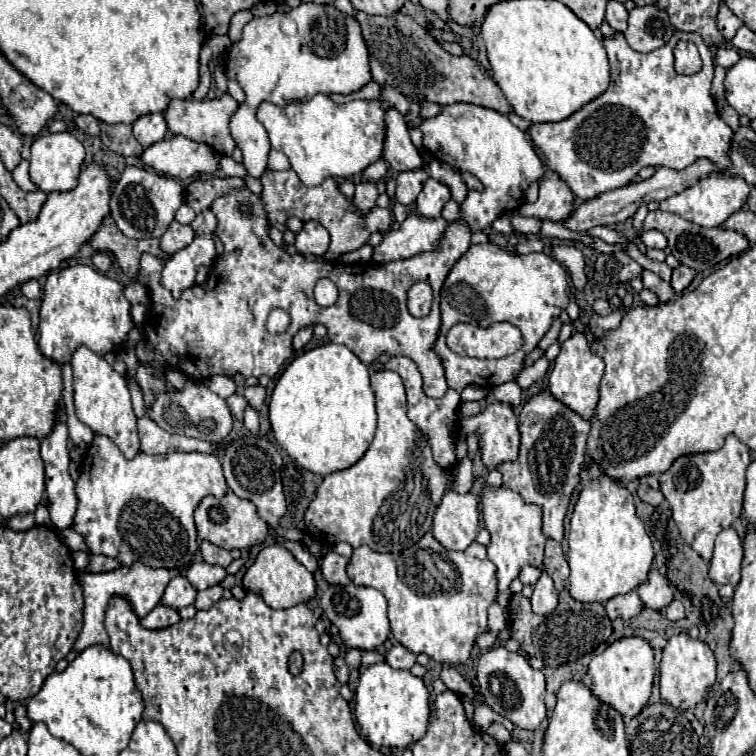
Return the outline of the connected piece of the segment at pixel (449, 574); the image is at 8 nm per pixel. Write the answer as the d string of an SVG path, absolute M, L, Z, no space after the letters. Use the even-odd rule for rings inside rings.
M430 532L400 554L380 554L368 546L354 548L348 562L348 578L356 586L372 586L388 600L388 618L394 638L414 654L428 654L442 664L464 664L470 658L476 634L486 632L486 610L496 602L496 564L488 560L486 546L474 542L464 552L446 550Z

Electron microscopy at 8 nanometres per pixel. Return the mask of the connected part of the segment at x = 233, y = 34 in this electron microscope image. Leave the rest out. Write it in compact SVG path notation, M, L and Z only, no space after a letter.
M240 10L232 16L230 20L230 30L228 30L228 36L232 42L238 42L240 40L240 34L242 34L242 28L244 24L248 24L252 20L252 12L250 10Z

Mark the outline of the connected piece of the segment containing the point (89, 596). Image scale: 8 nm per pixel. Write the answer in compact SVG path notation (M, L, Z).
M134 562L132 566L120 566L118 570L112 570L112 572L104 572L104 574L82 574L80 576L80 584L82 584L82 590L84 590L84 628L74 644L74 650L80 652L92 644L102 644L102 646L108 646L108 634L104 630L104 614L106 614L106 604L112 596L120 594L124 598L130 600L134 612L144 618L162 598L164 594L164 588L166 584L182 574L184 570L160 570L160 568L150 568L150 566L144 566L142 562Z

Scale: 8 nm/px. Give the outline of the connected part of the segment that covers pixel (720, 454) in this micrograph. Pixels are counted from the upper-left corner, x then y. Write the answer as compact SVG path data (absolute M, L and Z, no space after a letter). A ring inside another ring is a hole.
M730 434L720 450L704 452L704 454L684 454L684 458L676 458L672 466L660 474L660 490L664 498L670 502L672 518L680 530L680 536L686 544L690 544L708 564L714 550L714 540L720 534L720 530L730 528L738 518L742 510L742 498L744 498L744 486L746 486L746 468L750 464L750 450L744 446L734 434Z

